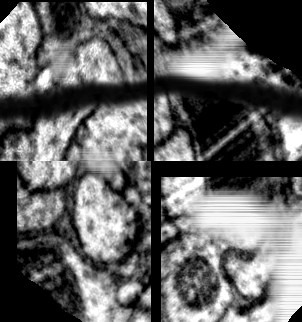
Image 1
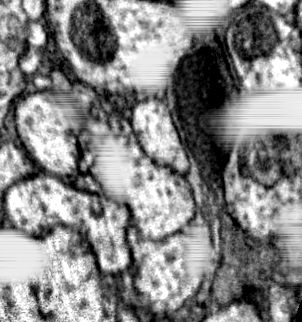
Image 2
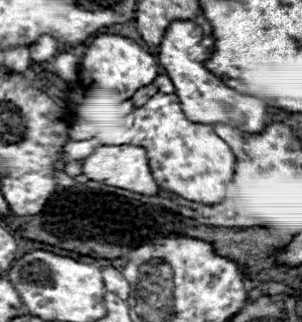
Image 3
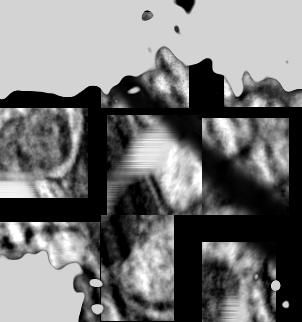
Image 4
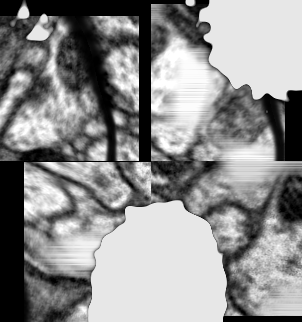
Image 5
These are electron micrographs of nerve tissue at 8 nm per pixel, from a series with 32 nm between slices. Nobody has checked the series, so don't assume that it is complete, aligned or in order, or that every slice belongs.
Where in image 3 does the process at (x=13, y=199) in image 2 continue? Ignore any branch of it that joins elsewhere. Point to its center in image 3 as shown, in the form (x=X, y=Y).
(x=182, y=50)

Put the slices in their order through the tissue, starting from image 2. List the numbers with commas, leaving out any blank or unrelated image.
2, 4, 5, 3, 1

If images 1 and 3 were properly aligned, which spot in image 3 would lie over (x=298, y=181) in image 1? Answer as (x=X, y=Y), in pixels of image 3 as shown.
(x=46, y=262)

